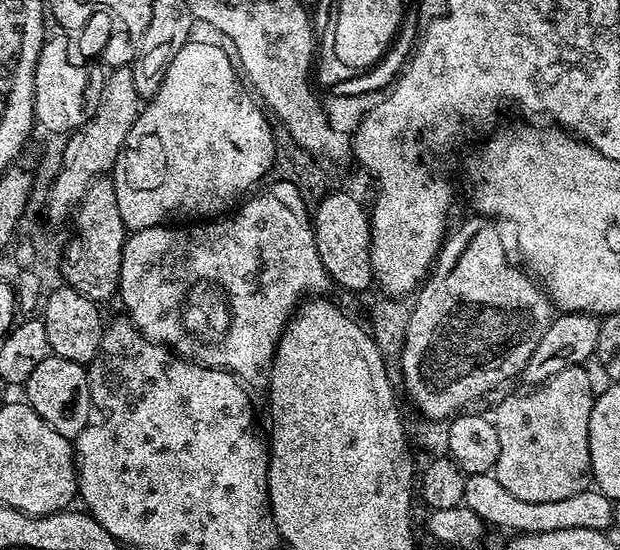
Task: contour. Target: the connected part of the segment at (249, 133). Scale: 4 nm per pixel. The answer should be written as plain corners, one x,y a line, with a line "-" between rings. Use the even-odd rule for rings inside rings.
197,40
186,42
184,48
180,48
180,52
176,52
172,64
168,64
168,72
164,72
164,80
160,84
156,96
152,96
139,109
138,118
132,124
132,132
128,132
118,153
118,158
114,161
112,171
116,188
116,205
120,208
120,220
124,220
127,231
133,232
163,224
186,224
191,220
217,219
225,211
222,210
225,206
233,207
235,205
234,198
241,199
247,193
245,190
249,186
256,185
261,178
265,179
269,175
270,166
273,164
275,127
270,127
269,120
262,115
263,107
254,98
255,103
250,99
251,91
244,85
231,55
227,54
214,42
197,42

